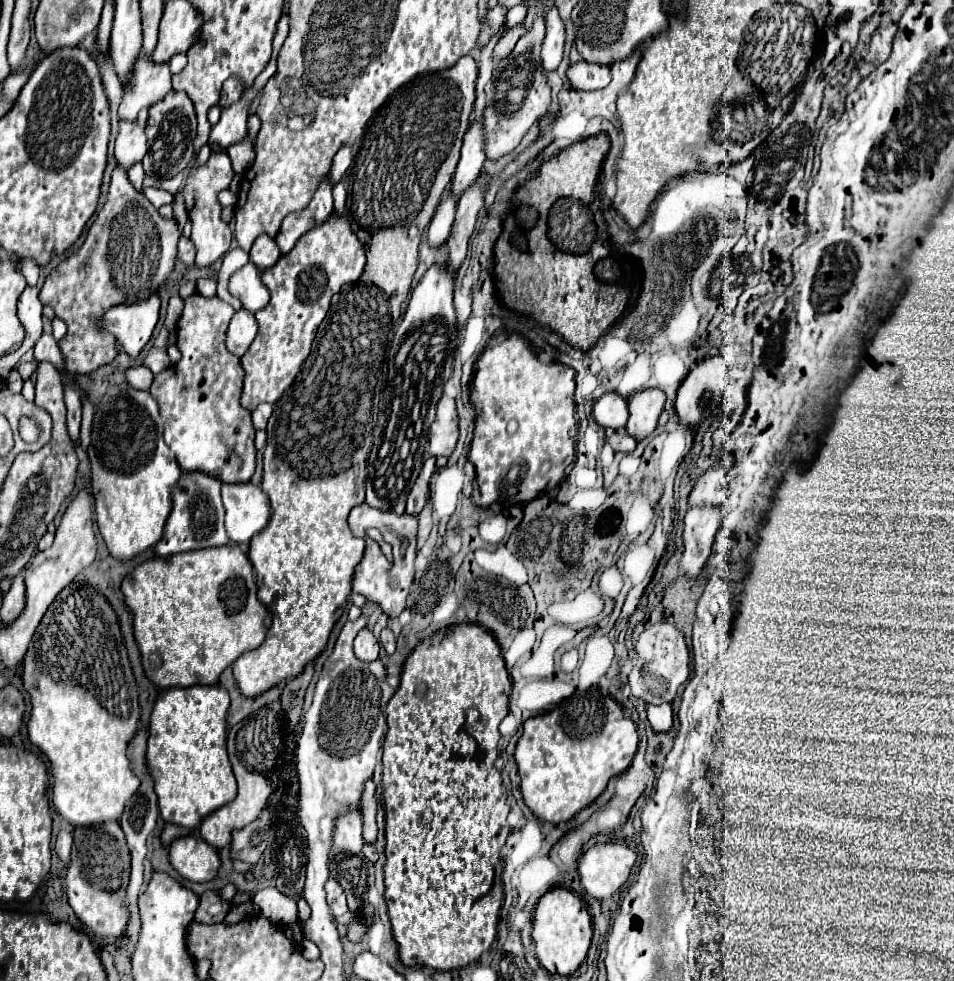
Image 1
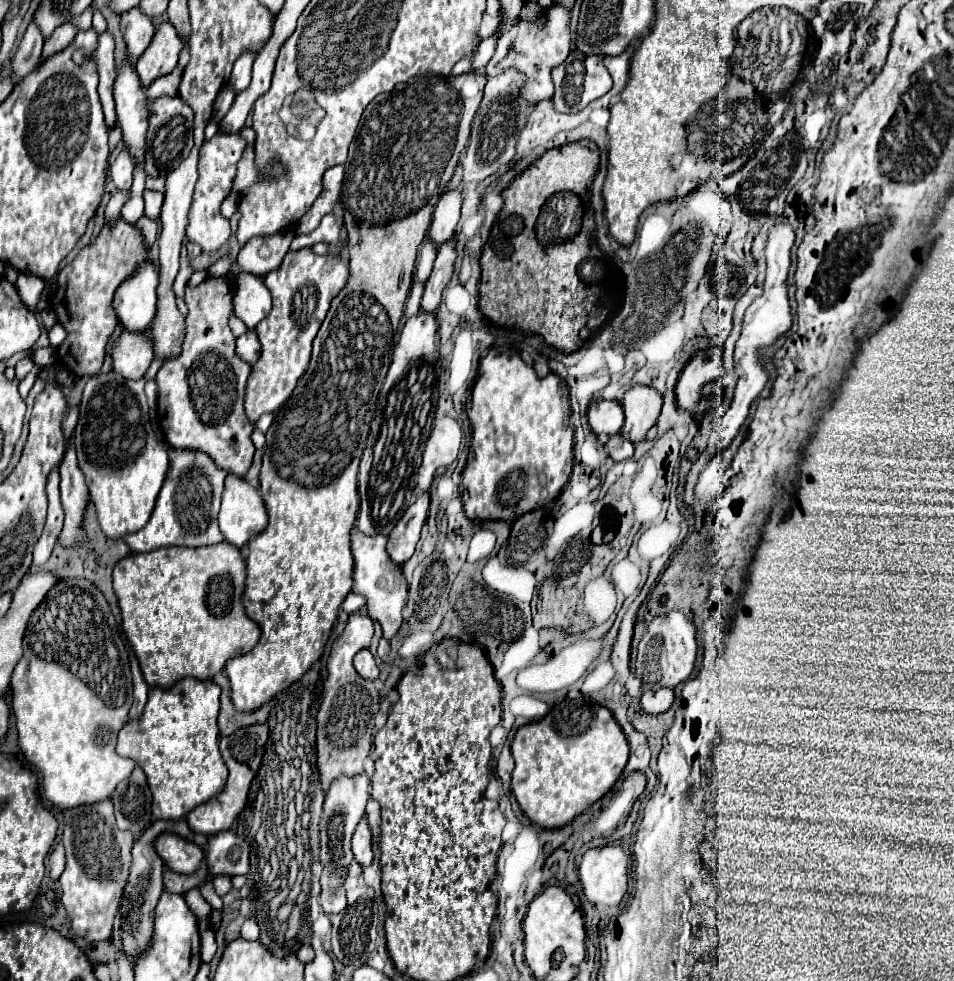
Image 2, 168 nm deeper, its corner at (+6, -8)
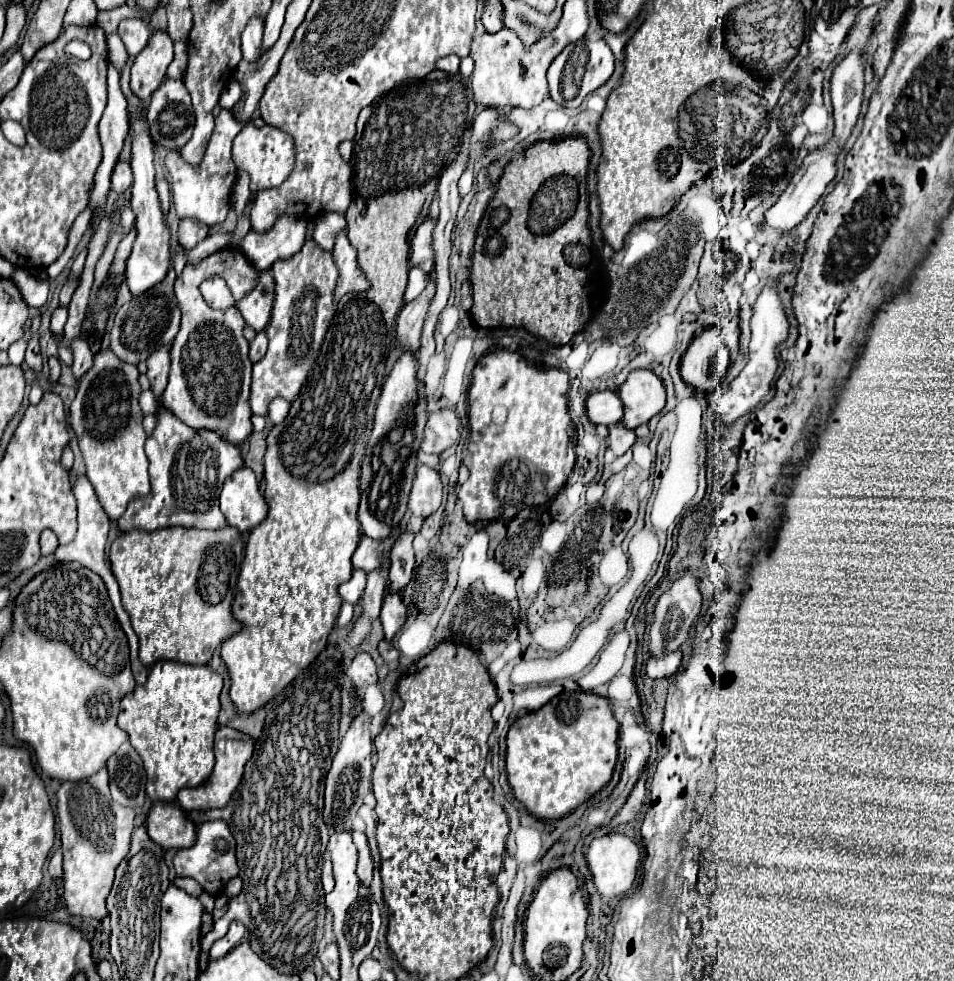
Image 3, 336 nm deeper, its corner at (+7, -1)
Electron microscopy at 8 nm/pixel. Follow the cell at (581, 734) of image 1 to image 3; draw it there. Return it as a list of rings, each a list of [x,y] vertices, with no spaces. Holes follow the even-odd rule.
[[[561,691],[539,711],[527,713],[507,733],[507,777],[517,801],[539,819],[561,819],[605,787],[617,761],[619,723],[605,697]]]

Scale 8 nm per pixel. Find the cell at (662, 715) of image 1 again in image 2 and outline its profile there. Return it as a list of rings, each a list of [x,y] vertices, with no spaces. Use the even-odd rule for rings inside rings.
[[[660,688],[656,692],[644,692],[640,698],[640,712],[650,714],[664,714],[674,702],[674,690]]]

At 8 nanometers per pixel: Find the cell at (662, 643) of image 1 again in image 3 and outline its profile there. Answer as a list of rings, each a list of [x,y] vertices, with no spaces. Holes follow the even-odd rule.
[[[685,573],[657,601],[655,619],[653,619],[653,625],[649,631],[649,653],[651,655],[663,655],[665,651],[679,649],[685,643],[685,639],[689,635],[689,627],[697,619],[699,609],[701,609],[701,593],[697,587],[697,577],[693,573]]]

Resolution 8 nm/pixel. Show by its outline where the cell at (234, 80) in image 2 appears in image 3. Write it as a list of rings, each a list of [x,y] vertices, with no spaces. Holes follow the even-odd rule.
[[[251,17],[243,35],[241,35],[241,49],[243,49],[243,59],[247,61],[257,61],[259,59],[259,41],[263,37],[263,17]]]

